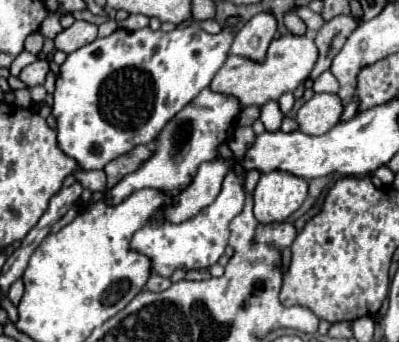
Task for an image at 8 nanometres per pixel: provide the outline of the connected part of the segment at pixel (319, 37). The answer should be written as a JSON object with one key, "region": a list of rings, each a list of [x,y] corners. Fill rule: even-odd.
{"region":[[[335,16],[333,20],[325,22],[325,26],[315,34],[315,44],[319,48],[319,60],[313,66],[309,80],[315,80],[319,74],[323,74],[329,68],[331,60],[339,54],[345,40],[355,28],[357,28],[357,22],[353,16]]]}

